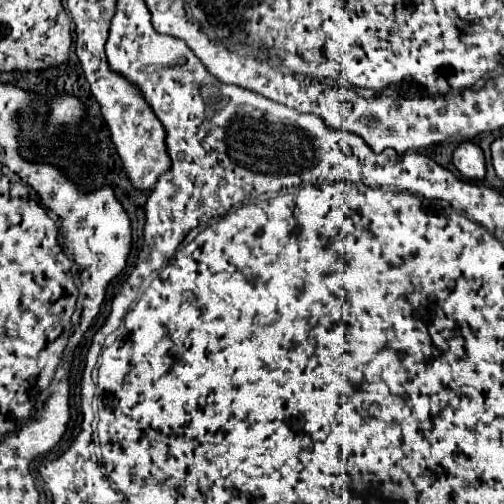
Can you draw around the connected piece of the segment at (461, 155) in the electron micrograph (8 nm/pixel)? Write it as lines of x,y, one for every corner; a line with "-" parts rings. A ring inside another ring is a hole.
461,142
453,152
455,168
469,180
483,180
485,156
483,150
473,142

